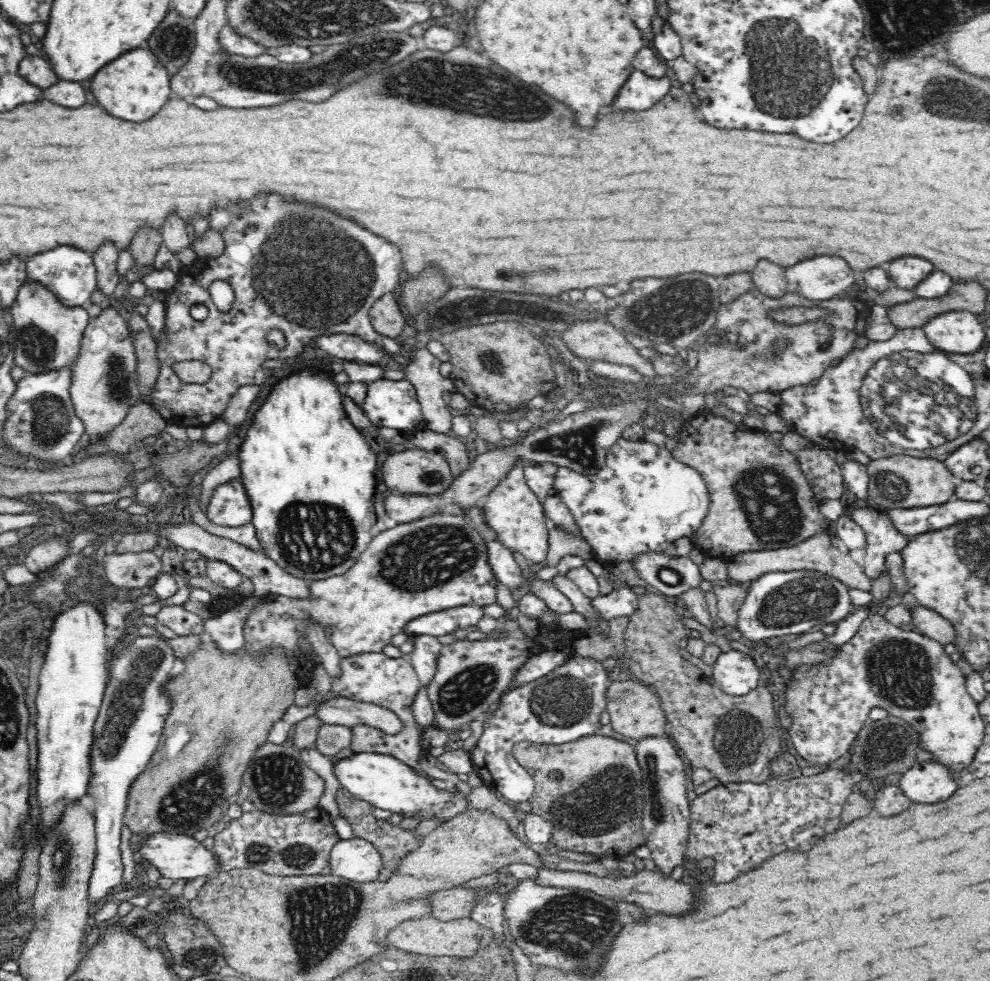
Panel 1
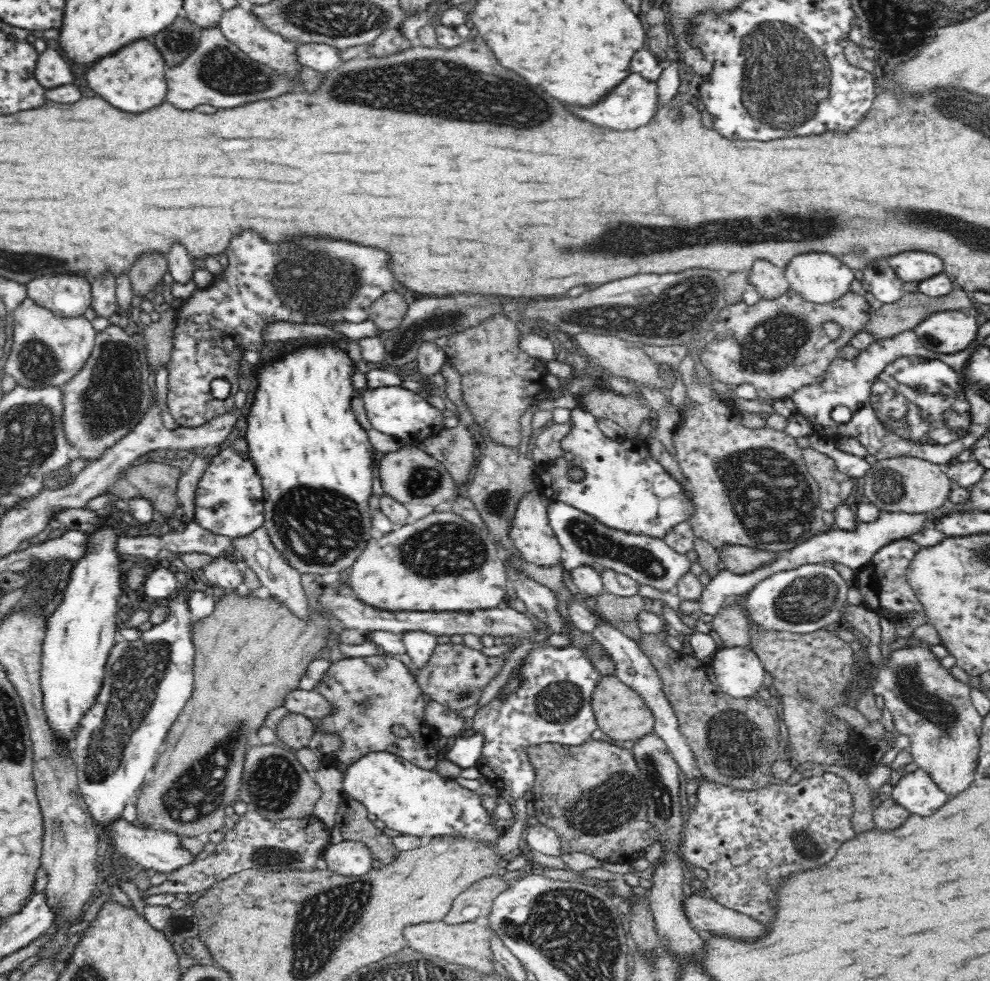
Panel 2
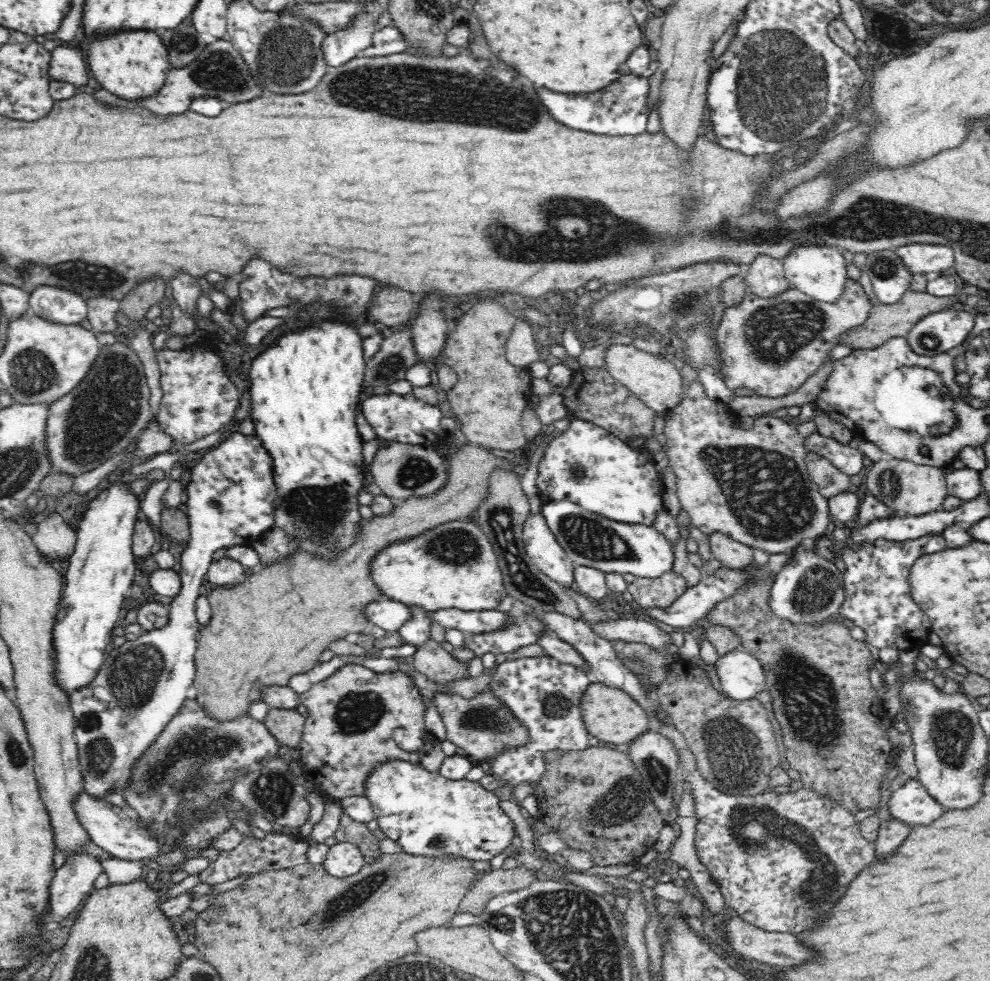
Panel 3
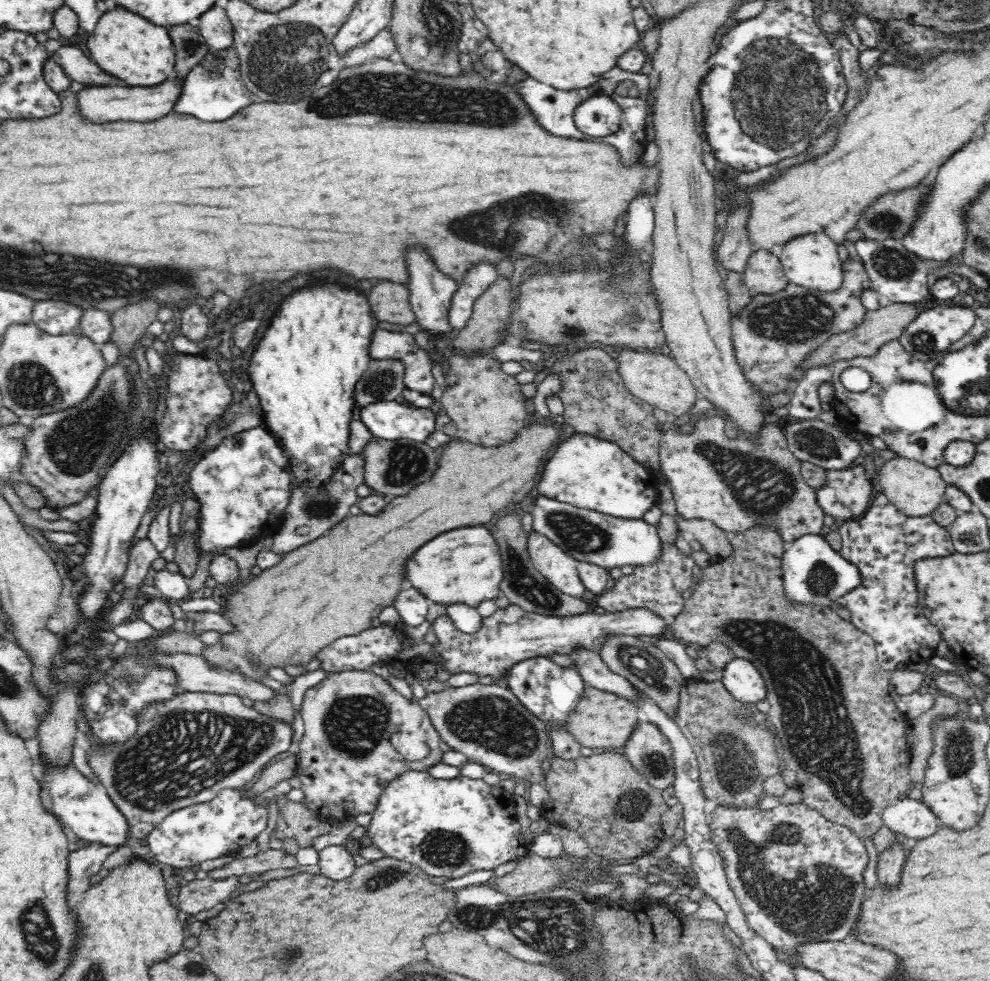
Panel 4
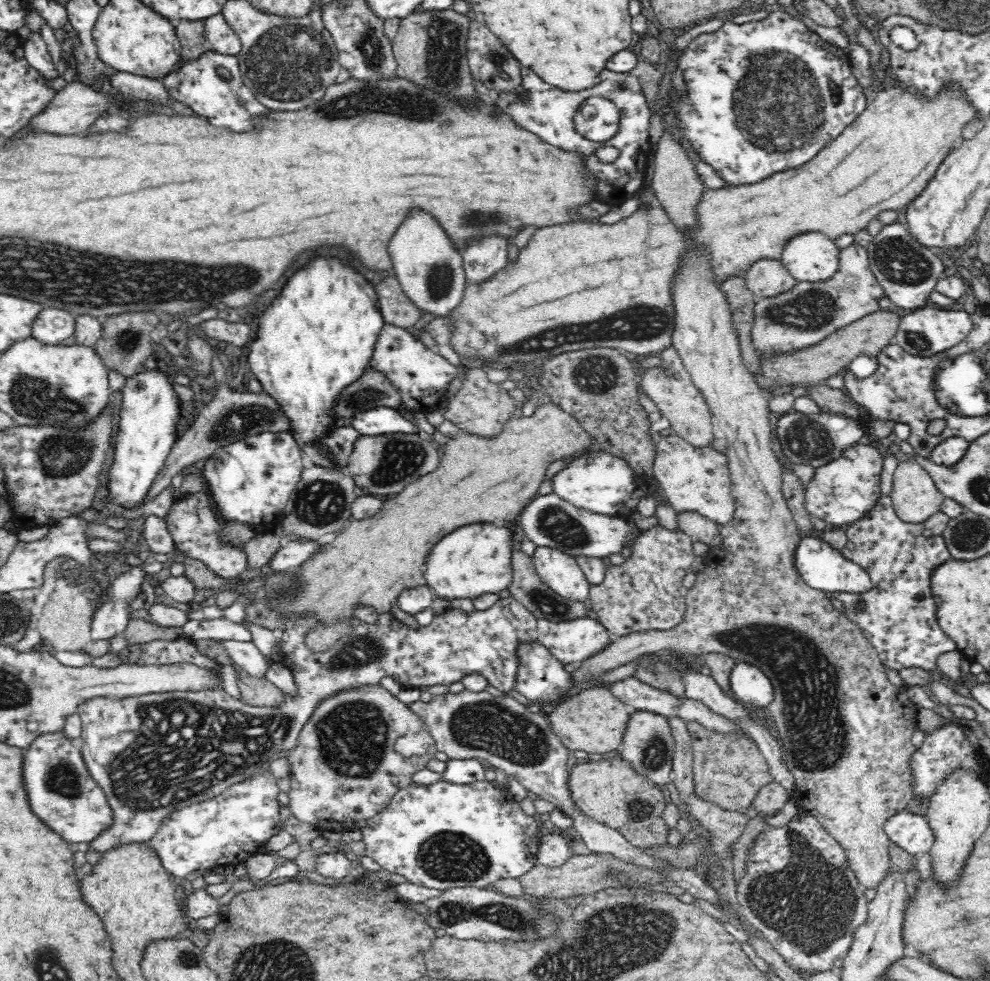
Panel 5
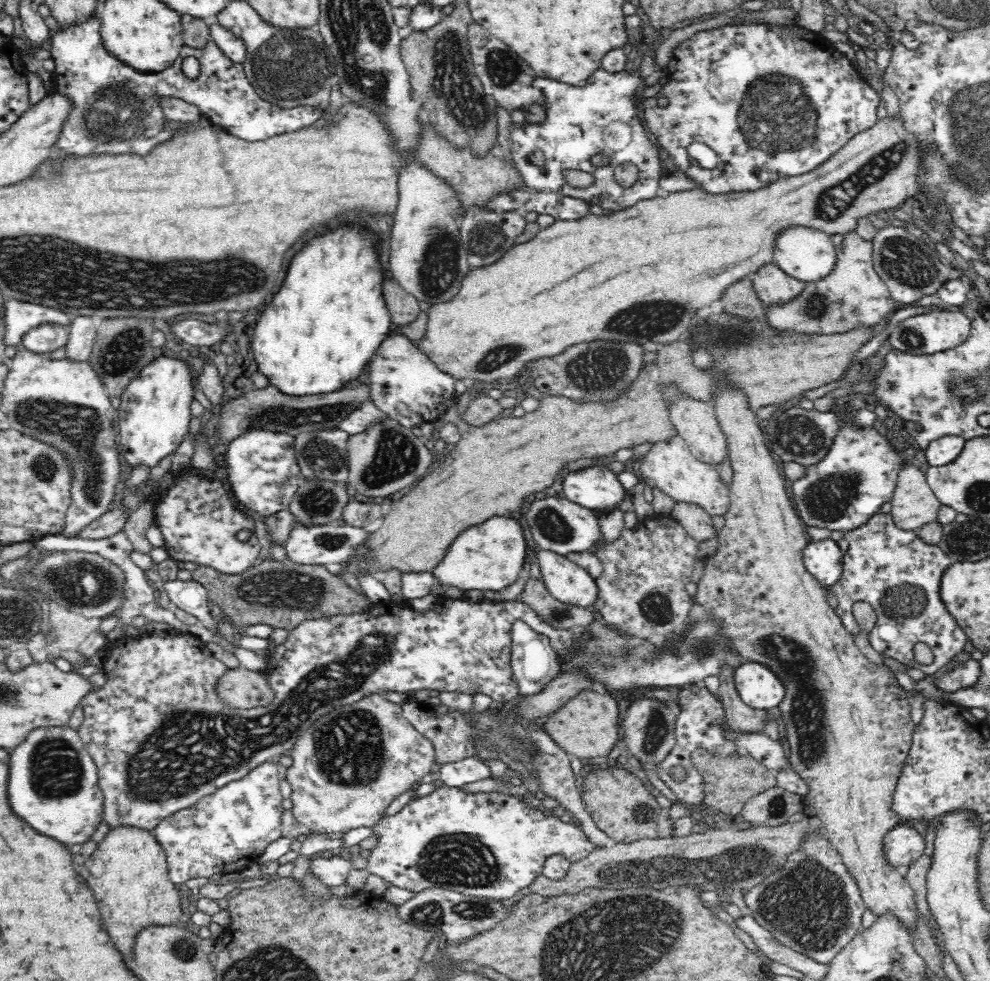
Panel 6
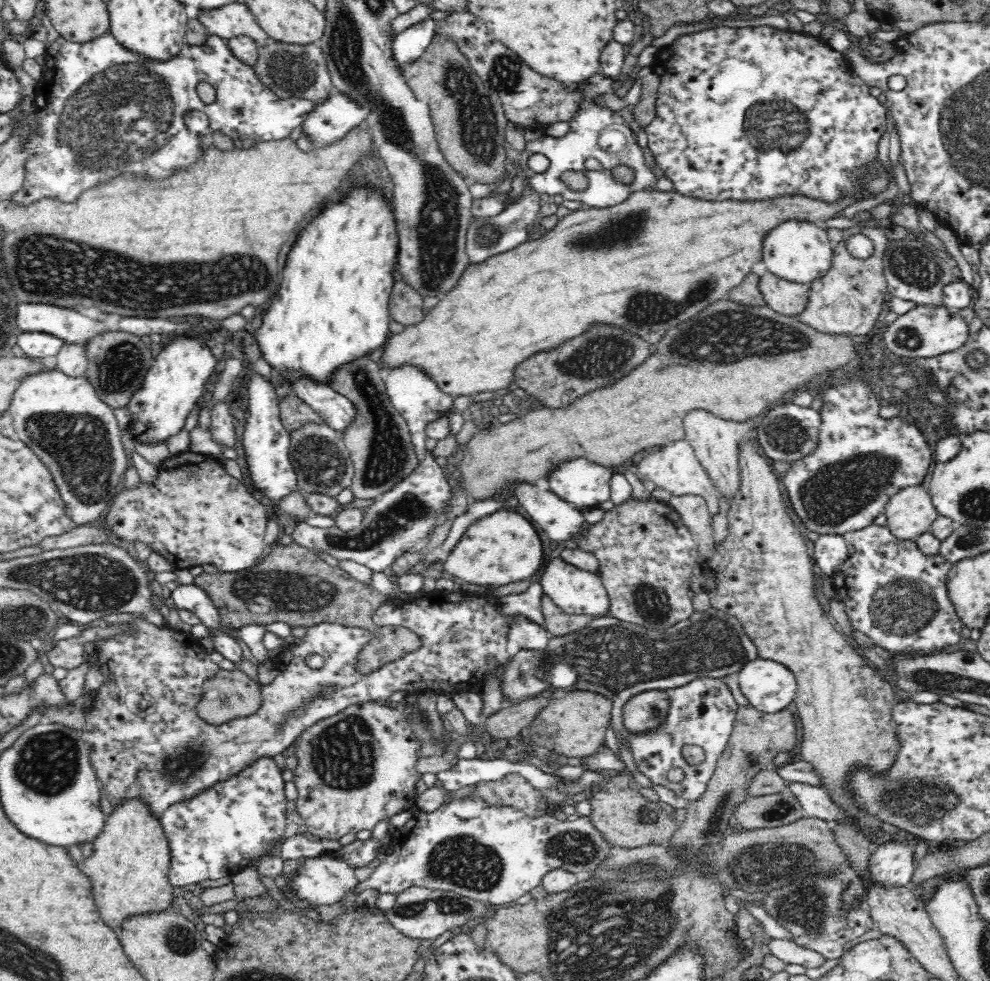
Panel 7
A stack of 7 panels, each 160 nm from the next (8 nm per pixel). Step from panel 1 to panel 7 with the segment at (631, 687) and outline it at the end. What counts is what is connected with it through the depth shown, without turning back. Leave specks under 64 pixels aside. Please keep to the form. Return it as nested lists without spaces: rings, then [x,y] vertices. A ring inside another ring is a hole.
[[[570,691],[564,696],[550,698],[528,725],[525,739],[570,758],[590,756],[604,744],[604,732],[610,724],[611,708],[612,701],[595,692]]]

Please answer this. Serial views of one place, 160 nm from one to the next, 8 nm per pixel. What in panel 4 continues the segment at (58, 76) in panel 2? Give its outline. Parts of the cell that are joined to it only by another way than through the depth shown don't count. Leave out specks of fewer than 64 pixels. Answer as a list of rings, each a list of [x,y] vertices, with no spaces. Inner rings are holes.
[[[64,46],[58,49],[52,56],[52,61],[63,68],[64,73],[71,81],[79,82],[85,86],[118,85],[116,76],[106,76],[106,72],[98,67],[81,49],[72,46]]]

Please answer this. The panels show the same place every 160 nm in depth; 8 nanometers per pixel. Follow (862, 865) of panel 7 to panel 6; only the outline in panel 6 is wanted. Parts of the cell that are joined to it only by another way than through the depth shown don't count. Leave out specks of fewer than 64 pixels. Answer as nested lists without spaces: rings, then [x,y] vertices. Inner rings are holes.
[[[717,389],[712,405],[727,440],[733,478],[729,485],[728,512],[723,514],[724,528],[718,536],[718,548],[723,550],[716,550],[710,560],[703,562],[704,578],[698,582],[696,600],[704,606],[709,618],[723,624],[726,639],[734,641],[740,656],[766,665],[785,684],[786,696],[778,708],[786,722],[791,748],[789,764],[809,786],[807,795],[802,797],[801,811],[822,821],[826,838],[854,877],[867,908],[875,917],[884,913],[898,917],[913,939],[920,913],[915,892],[904,872],[888,865],[882,851],[886,834],[902,823],[890,806],[912,744],[911,695],[898,685],[894,671],[876,665],[860,652],[852,635],[828,604],[825,596],[828,589],[806,569],[803,554],[811,540],[803,532],[801,517],[792,507],[786,481],[780,477],[780,468],[765,444],[760,420],[748,407],[746,395],[740,389]]]

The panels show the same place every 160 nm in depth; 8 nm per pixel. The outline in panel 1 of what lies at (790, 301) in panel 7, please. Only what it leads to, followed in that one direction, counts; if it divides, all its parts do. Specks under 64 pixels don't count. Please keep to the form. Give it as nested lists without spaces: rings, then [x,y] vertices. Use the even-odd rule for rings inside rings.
[[[760,260],[750,273],[754,288],[764,296],[777,299],[790,291],[782,265]]]

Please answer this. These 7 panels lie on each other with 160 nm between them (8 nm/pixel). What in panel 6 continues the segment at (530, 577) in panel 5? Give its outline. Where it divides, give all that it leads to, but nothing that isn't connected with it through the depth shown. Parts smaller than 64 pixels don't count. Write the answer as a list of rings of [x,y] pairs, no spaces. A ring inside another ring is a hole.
[[[531,578],[518,599],[538,613],[542,621],[558,630],[574,630],[594,622],[597,613],[563,604],[549,594],[544,583]]]

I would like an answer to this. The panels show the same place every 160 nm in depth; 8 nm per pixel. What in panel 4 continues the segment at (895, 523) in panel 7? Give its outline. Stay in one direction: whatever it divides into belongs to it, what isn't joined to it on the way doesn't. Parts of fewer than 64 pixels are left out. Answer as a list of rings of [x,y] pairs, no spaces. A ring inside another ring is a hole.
[[[896,457],[880,465],[876,479],[882,486],[882,492],[888,500],[906,516],[921,517],[932,514],[942,503],[946,490],[946,482],[940,476],[938,469],[910,458]]]

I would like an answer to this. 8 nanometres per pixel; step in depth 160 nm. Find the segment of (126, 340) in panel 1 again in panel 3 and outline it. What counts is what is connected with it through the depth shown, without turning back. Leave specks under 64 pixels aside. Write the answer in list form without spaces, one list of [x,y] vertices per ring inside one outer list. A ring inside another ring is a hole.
[[[118,341],[111,346],[101,347],[97,361],[86,378],[71,393],[55,400],[48,408],[44,445],[48,451],[50,473],[60,473],[75,479],[98,468],[120,450],[124,450],[130,440],[147,427],[151,414],[150,390],[136,352],[131,346]]]

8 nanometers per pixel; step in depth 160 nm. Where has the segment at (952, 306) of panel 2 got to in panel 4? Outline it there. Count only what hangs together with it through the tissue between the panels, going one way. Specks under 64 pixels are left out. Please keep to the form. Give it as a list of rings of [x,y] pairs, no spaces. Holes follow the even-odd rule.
[[[892,303],[877,310],[869,310],[865,314],[864,321],[857,328],[832,335],[824,344],[812,350],[795,368],[806,372],[814,367],[830,367],[841,360],[872,356],[883,344],[898,339],[906,326],[916,318],[918,312],[920,308],[915,304],[902,303]]]

